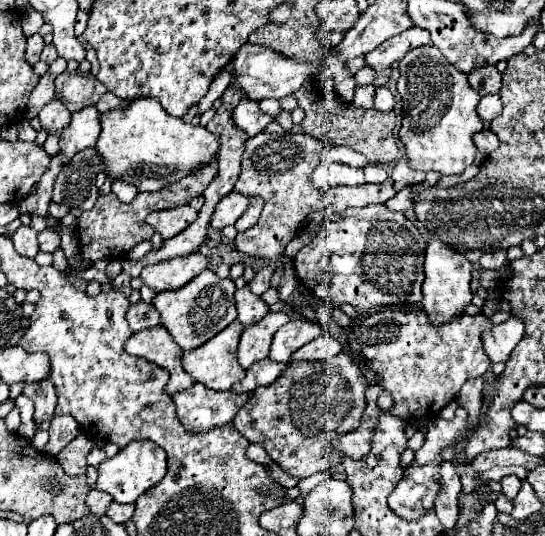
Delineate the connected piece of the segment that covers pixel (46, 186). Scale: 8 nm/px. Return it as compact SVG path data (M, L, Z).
M54 156L50 162L48 172L40 178L40 182L28 192L28 196L20 202L20 214L32 214L32 216L40 216L46 218L48 216L48 206L50 206L50 194L52 194L52 184L54 178L60 172L60 156Z

